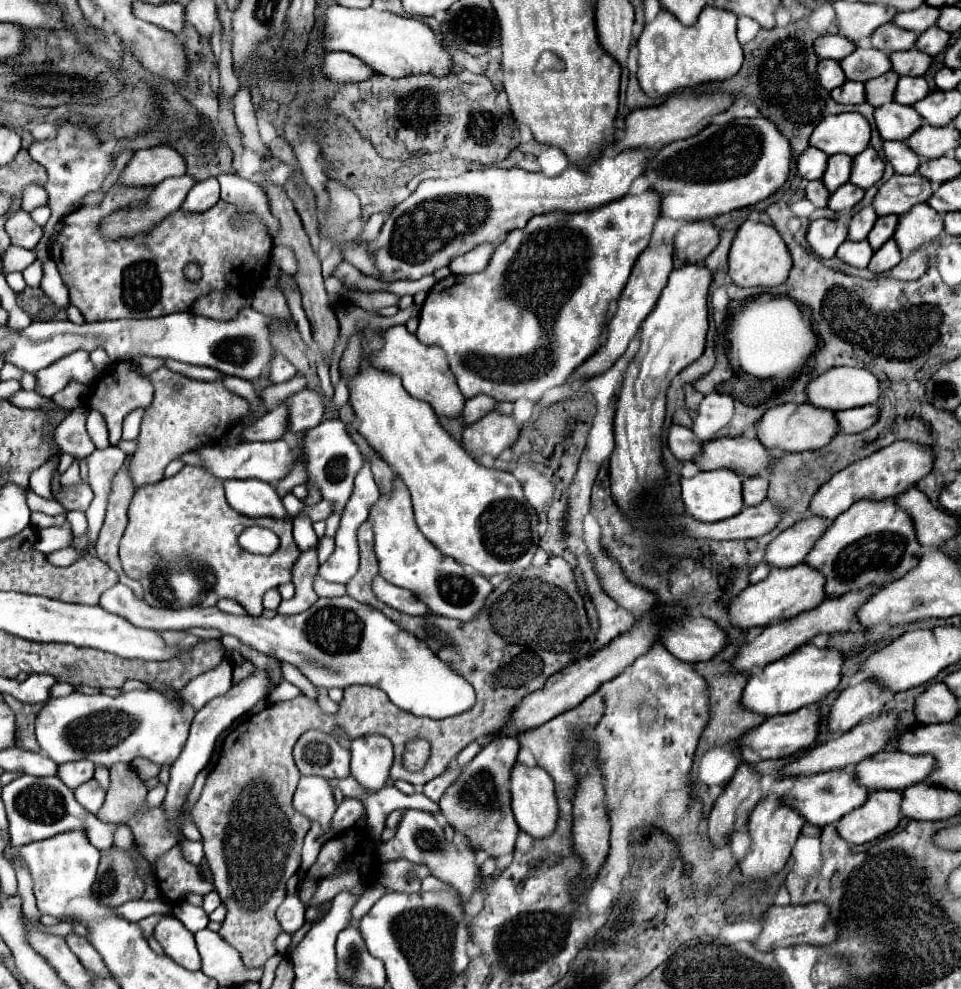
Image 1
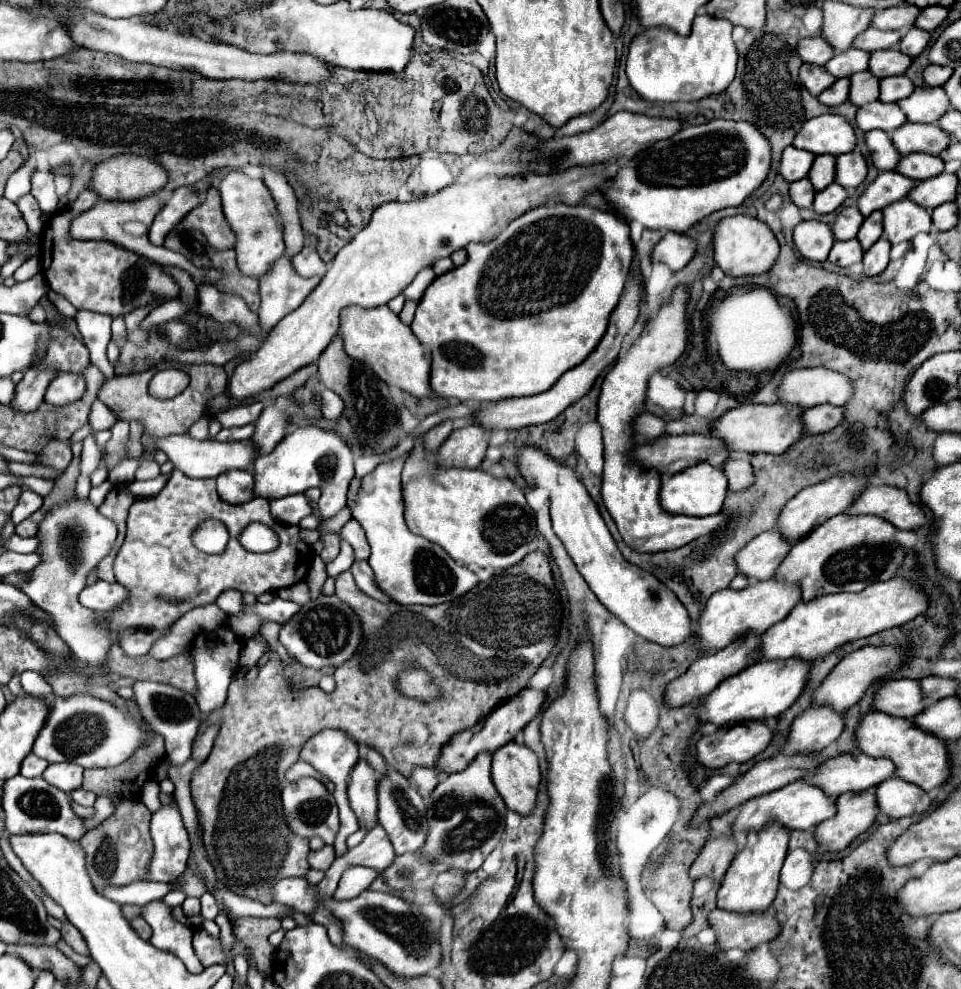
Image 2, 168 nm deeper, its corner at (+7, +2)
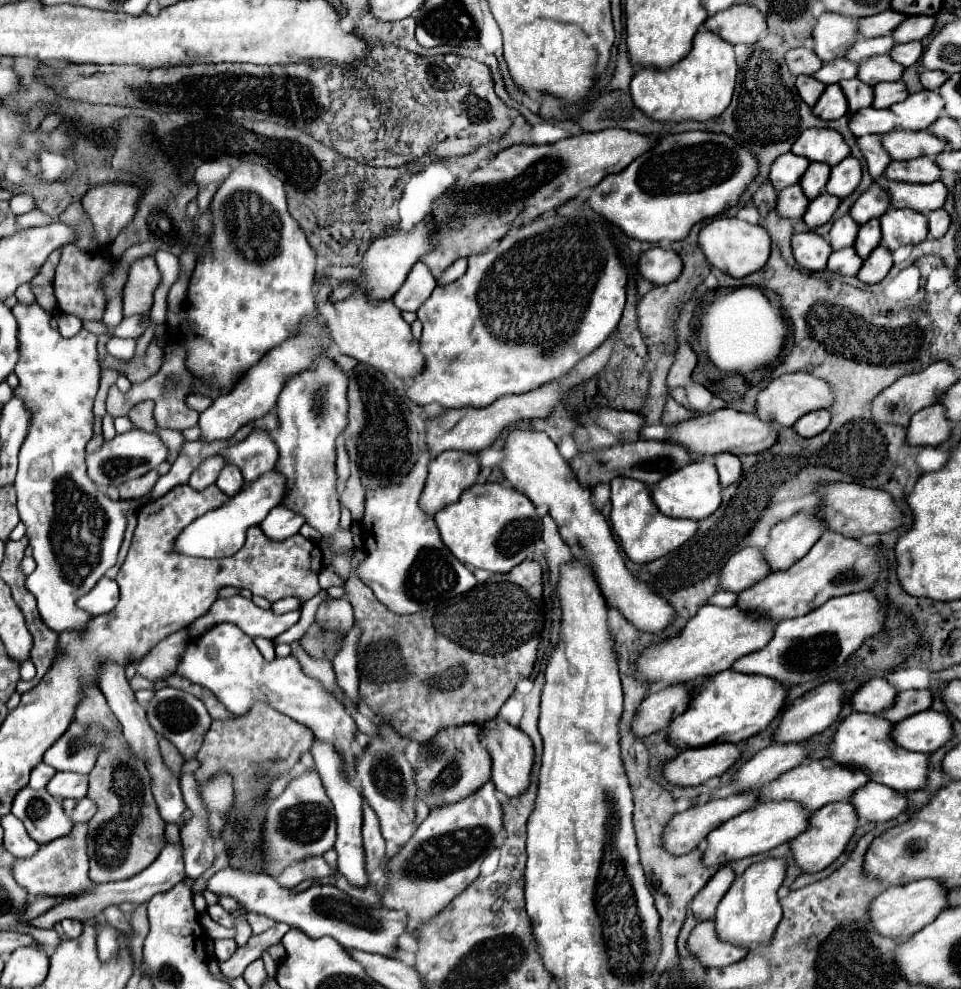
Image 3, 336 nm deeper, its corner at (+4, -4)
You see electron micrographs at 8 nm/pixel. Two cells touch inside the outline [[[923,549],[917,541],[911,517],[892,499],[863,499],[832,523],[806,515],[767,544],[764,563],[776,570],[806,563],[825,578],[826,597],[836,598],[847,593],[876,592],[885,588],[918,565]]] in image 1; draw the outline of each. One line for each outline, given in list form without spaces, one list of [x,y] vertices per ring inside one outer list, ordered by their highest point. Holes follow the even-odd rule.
[[[863,499],[834,519],[813,544],[804,563],[825,578],[826,597],[836,598],[847,593],[876,592],[885,588],[918,565],[923,549],[917,541],[911,517],[892,499]]]
[[[806,515],[767,544],[764,563],[776,570],[804,563],[805,556],[830,524],[821,517]]]

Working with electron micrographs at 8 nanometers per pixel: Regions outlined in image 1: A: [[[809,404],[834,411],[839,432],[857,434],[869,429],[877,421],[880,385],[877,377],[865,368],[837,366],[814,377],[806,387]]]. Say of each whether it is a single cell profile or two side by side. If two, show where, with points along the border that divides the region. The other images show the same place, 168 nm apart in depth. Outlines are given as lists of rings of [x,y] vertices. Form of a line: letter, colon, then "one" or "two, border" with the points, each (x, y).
A: two, border (875, 404), (863, 404), (834, 412)

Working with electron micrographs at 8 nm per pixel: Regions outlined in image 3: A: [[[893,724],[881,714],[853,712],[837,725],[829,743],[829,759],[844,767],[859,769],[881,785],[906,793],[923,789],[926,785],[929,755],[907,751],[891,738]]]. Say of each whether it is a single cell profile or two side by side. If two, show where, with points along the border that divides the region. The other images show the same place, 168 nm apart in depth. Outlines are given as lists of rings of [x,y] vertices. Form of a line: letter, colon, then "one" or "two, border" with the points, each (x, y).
A: one

